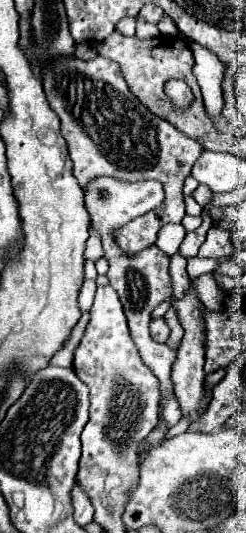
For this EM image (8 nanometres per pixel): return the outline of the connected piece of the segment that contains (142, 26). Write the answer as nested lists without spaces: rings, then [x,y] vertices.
[[[138,16],[138,26],[136,26],[136,36],[138,38],[154,38],[154,36],[158,36],[160,32],[156,30],[156,26],[154,24],[148,24],[148,22],[144,22],[140,16]]]

